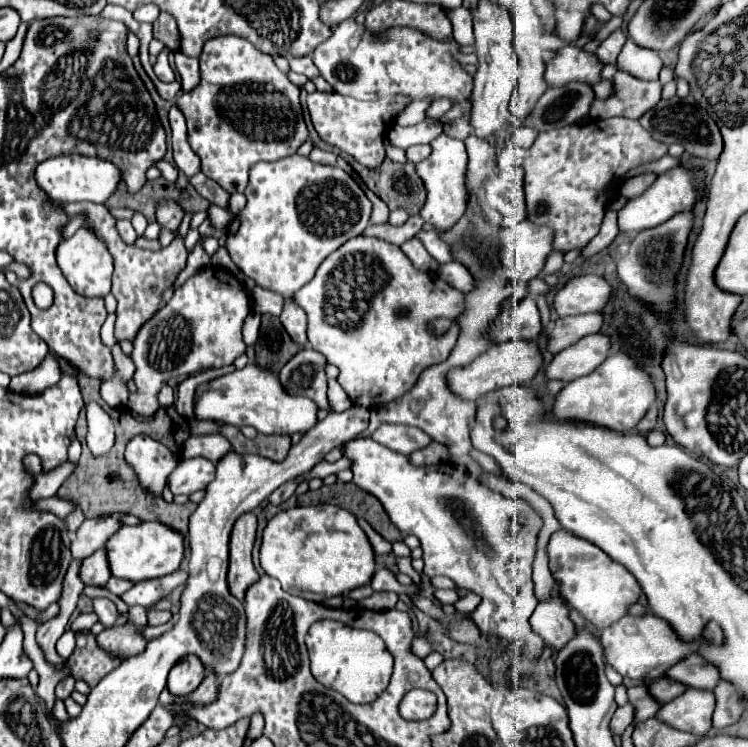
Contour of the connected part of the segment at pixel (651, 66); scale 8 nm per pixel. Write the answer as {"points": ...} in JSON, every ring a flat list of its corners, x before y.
{"points":[[628,39,618,55,618,69,632,73,634,77,654,81,659,78,662,61,656,51,644,49,636,45,632,39]]}

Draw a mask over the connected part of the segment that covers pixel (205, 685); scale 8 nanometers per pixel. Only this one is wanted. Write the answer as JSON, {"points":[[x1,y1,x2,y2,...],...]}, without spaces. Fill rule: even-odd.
{"points":[[208,675,208,677,200,683,200,687,198,687,194,693,186,695,184,699,192,701,192,703,208,703,208,701,212,701,212,699,216,697,216,693,218,693,216,677,214,677,214,675]]}

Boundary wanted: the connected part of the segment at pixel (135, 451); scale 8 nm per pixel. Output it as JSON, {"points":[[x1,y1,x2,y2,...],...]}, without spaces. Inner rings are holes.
{"points":[[136,435,128,441,124,459,136,473,142,489,154,497,160,497,168,473,176,467,178,457,166,449,166,445,154,441,148,435]]}

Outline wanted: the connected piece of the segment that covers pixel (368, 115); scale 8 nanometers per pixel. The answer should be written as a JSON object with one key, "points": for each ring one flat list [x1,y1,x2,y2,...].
{"points":[[316,91,316,93,308,95,310,117,312,117,312,123,314,123,316,131,320,133,320,137,324,141,336,145,338,149,346,151,348,155,356,157,366,167,378,167,384,161,384,147,382,147,380,139,388,131,388,121,392,123,394,117,406,107,406,103,408,103,406,97,400,97,394,103,388,103,388,101,364,103,364,101,342,97,338,93,328,95,328,93]]}

